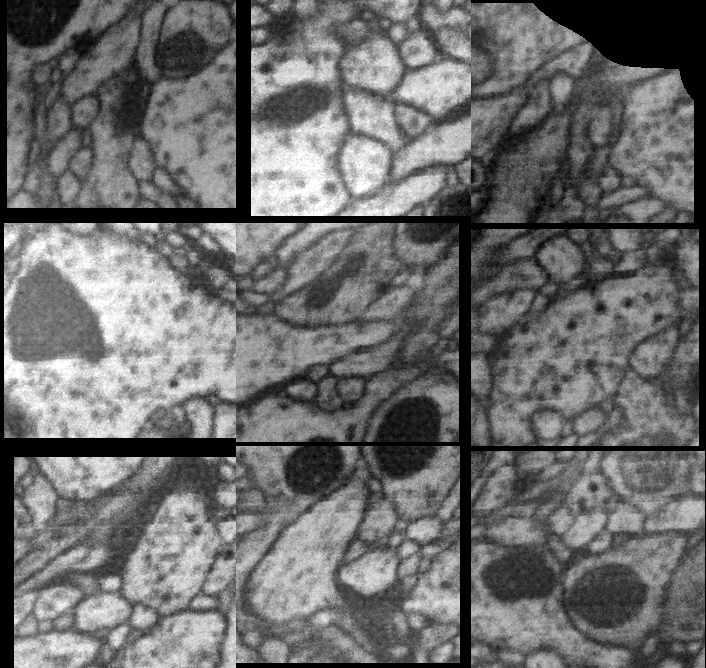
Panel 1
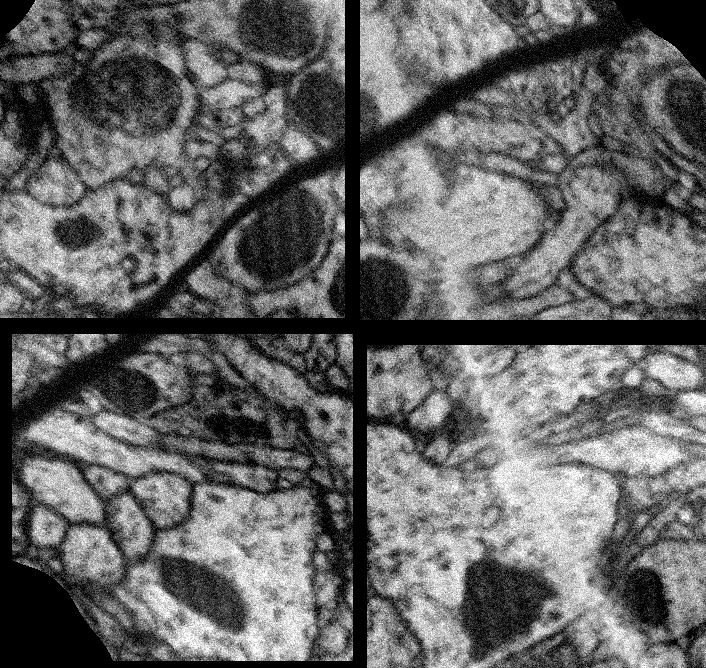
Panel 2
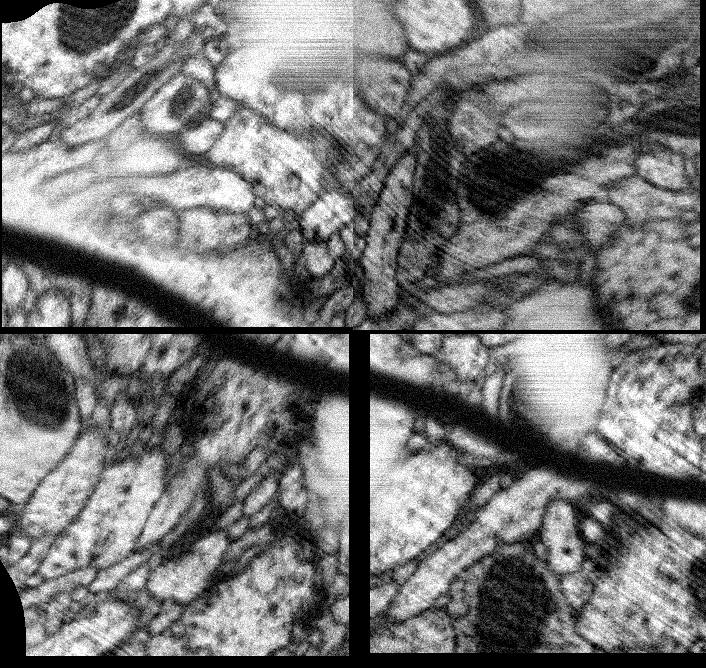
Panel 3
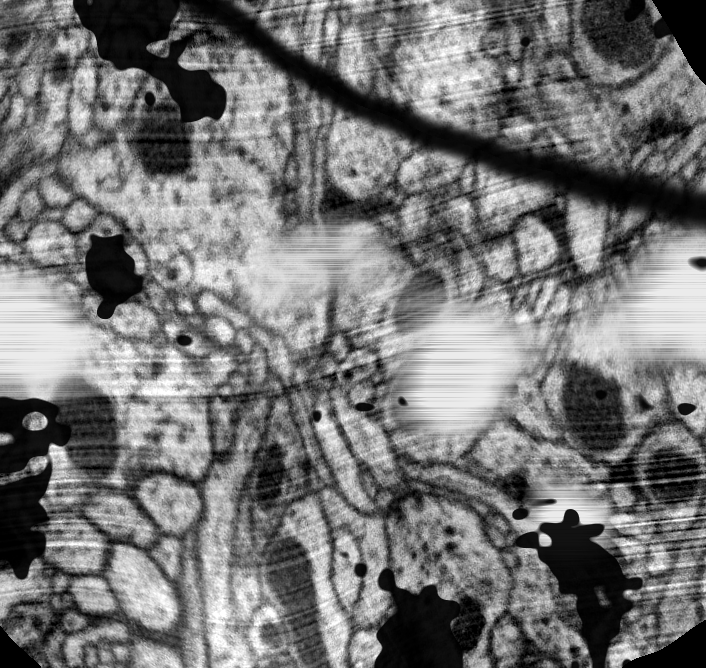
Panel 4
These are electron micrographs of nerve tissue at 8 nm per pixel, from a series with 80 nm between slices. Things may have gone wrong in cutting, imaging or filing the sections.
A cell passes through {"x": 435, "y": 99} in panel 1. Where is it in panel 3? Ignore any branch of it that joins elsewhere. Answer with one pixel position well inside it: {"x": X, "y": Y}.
{"x": 429, "y": 20}

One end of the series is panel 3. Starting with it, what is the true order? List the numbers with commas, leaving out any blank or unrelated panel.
3, 4, 2, 1

